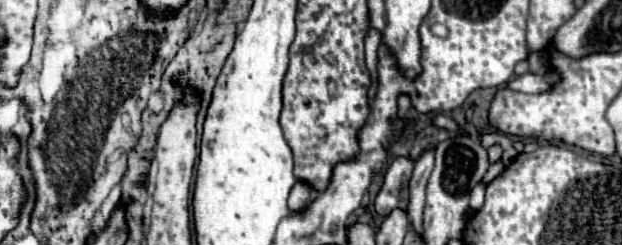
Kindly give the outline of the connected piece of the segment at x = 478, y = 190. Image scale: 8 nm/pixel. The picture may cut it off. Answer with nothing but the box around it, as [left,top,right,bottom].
[470,182,486,212]

